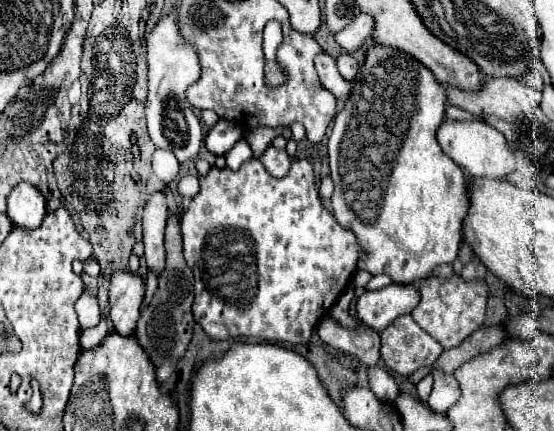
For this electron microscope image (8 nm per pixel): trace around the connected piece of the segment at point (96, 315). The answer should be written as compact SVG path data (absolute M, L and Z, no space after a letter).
M84 292L78 302L76 302L76 314L78 314L78 322L80 328L94 328L100 322L100 308L98 308L98 298L94 294Z

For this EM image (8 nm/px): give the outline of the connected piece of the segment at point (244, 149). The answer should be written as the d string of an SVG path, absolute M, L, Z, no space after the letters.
M240 140L236 146L230 148L226 158L252 158L252 148L248 146L246 140Z

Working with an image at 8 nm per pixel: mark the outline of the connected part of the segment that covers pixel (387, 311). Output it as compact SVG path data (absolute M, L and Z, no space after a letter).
M390 284L376 292L364 292L356 302L356 318L360 324L380 332L394 318L410 314L418 300L420 294L414 286Z

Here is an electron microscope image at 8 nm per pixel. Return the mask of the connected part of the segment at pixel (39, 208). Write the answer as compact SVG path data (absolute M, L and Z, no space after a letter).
M22 182L8 196L6 216L14 222L16 228L34 230L42 224L42 218L46 216L46 202L42 194L34 190L34 186Z

